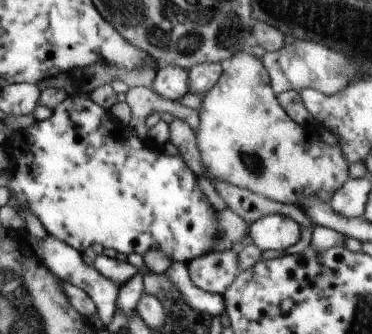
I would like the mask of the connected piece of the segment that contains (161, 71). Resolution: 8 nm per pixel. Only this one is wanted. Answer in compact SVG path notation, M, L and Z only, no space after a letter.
M172 64L161 65L158 67L151 90L164 98L181 101L191 92L189 74L184 68Z

